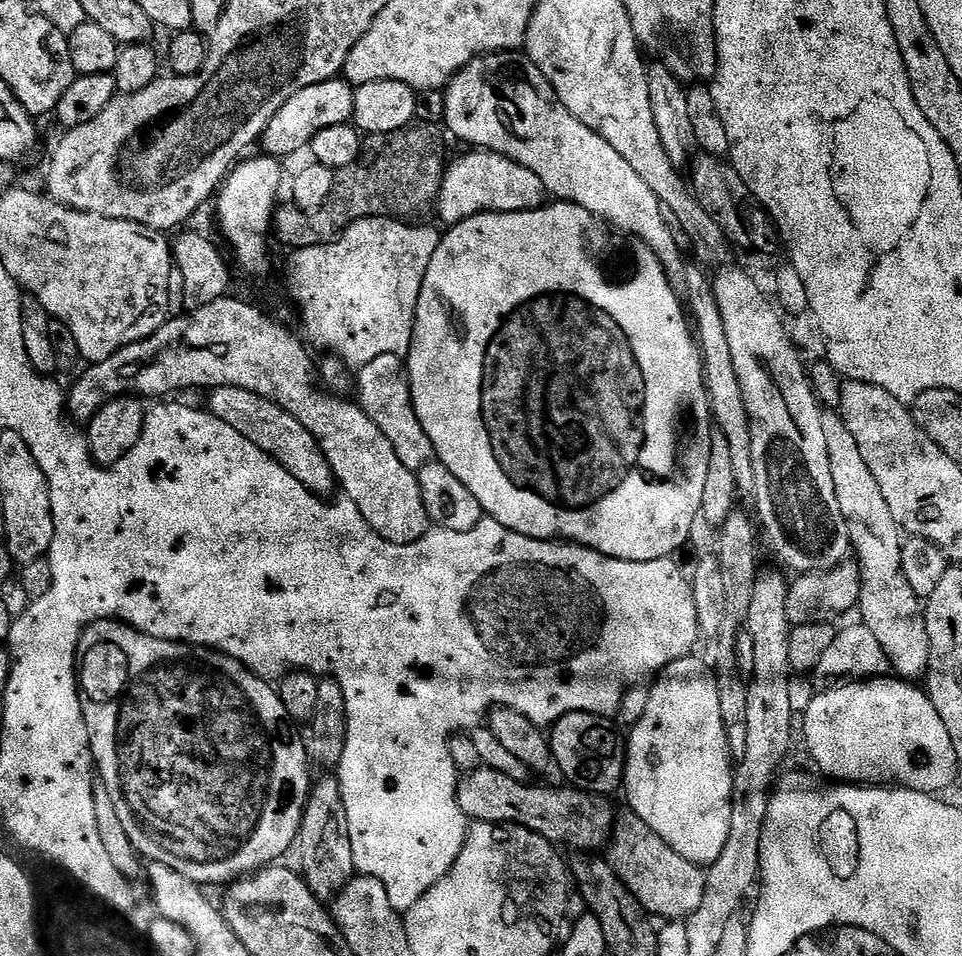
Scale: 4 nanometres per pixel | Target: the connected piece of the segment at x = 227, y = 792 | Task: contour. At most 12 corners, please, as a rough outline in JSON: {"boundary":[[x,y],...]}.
{"boundary":[[81,631],[95,761],[201,886],[297,843],[309,753],[224,652]]}

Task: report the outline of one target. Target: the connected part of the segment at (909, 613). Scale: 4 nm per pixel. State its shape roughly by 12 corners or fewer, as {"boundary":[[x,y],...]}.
{"boundary":[[820,413],[859,619],[895,675],[928,670],[902,531],[844,419]]}

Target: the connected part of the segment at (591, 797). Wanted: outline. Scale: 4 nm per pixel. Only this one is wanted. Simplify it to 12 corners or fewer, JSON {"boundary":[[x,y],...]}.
{"boundary":[[483,766],[457,783],[469,821],[517,824],[557,846],[603,849],[600,794],[535,788]]}

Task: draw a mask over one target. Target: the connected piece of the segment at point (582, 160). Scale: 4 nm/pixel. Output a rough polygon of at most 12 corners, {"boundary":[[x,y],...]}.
{"boundary":[[519,51],[469,62],[442,120],[557,201],[641,240],[677,233],[638,170]]}

